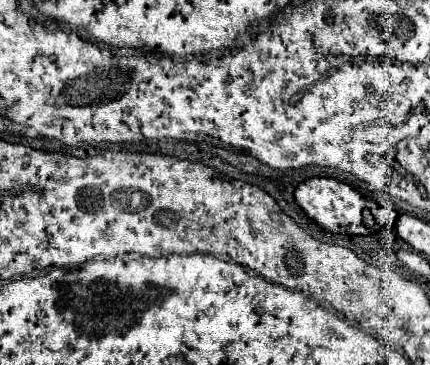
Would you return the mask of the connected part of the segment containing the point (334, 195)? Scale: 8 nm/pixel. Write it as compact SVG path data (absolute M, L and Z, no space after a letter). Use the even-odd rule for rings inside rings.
M308 178L300 182L294 190L296 204L308 214L318 226L332 234L371 234L373 231L362 226L362 210L370 210L376 220L373 230L377 231L386 225L394 225L399 214L393 207L381 207L374 201L363 198L352 186L336 178Z

